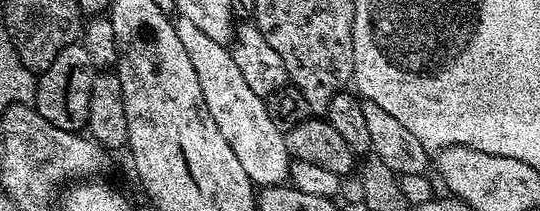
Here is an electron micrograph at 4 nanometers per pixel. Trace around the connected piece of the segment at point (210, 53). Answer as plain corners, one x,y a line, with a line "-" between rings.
178,17
175,25
179,32
179,40
183,40
183,48
195,68
195,76
199,76
199,88
203,88
203,100
207,104
207,112
211,112
215,124
219,124
219,132
223,132
223,140
231,144
231,152
239,156
239,164
243,164
247,176
251,176
253,183
261,188
282,185
289,177
291,161
285,147
284,133
281,127
274,124
271,116
267,116
265,99
255,96
255,92
251,92
251,87
247,85
247,80
243,80
243,72
239,72
239,64
235,64
232,49
224,42
211,40
211,36
206,36
196,24
191,24
191,20

